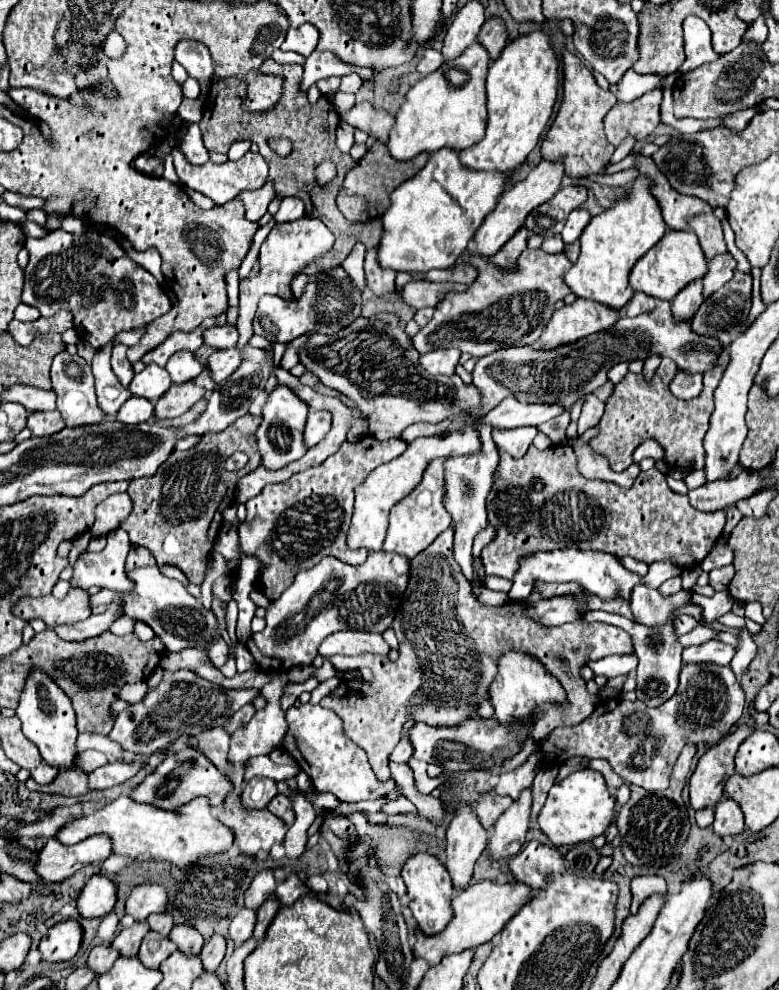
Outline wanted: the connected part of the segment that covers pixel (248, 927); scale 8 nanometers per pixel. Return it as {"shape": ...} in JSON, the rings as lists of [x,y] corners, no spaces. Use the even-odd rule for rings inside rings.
{"shape":[[[243,908],[229,926],[229,938],[233,940],[235,946],[241,946],[245,940],[251,938],[253,934],[253,926],[255,926],[255,912]]]}

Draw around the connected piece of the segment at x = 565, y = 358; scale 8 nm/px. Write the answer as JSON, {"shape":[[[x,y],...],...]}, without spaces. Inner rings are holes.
{"shape":[[[665,300],[665,302],[657,302],[657,308],[651,314],[639,314],[635,318],[621,316],[619,322],[615,322],[611,328],[591,334],[587,338],[581,338],[573,344],[565,344],[565,348],[553,348],[553,352],[545,352],[545,348],[533,348],[533,346],[513,346],[513,348],[501,348],[499,352],[491,352],[489,356],[483,356],[477,360],[473,370],[473,384],[481,390],[481,416],[485,416],[491,408],[495,408],[501,400],[509,396],[517,398],[519,402],[569,402],[569,408],[571,408],[581,396],[595,392],[599,386],[607,382],[607,372],[615,366],[615,360],[619,364],[625,360],[629,362],[637,358],[645,360],[651,354],[659,354],[659,356],[673,358],[681,370],[703,374],[713,366],[721,348],[723,346],[719,344],[719,340],[691,332],[691,326],[687,322],[677,324],[673,320],[671,302]]]}

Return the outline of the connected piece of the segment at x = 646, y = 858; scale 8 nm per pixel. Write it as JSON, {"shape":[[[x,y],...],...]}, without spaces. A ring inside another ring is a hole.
{"shape":[[[687,744],[673,766],[669,788],[663,792],[645,792],[643,788],[631,786],[631,800],[621,806],[619,816],[615,820],[621,834],[621,850],[629,864],[647,866],[647,868],[663,868],[679,856],[691,832],[691,822],[689,822],[687,806],[681,798],[681,792],[687,784],[693,756],[695,756],[695,746]]]}

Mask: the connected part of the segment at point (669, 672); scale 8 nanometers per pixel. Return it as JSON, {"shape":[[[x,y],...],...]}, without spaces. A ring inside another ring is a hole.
{"shape":[[[689,604],[687,606],[677,609],[677,612],[673,612],[671,620],[663,626],[653,626],[653,628],[647,628],[647,626],[641,626],[633,620],[627,620],[619,614],[611,614],[605,611],[588,611],[584,614],[583,620],[585,622],[603,622],[607,624],[615,624],[619,628],[623,628],[625,632],[629,632],[631,636],[631,642],[633,642],[633,652],[639,656],[639,666],[637,666],[637,698],[641,702],[645,702],[647,706],[659,706],[663,704],[665,700],[669,700],[675,690],[677,690],[677,684],[679,684],[679,672],[681,672],[681,644],[677,642],[677,636],[673,634],[673,618],[677,614],[688,614],[693,616],[698,622],[700,621],[703,609],[698,604]]]}

